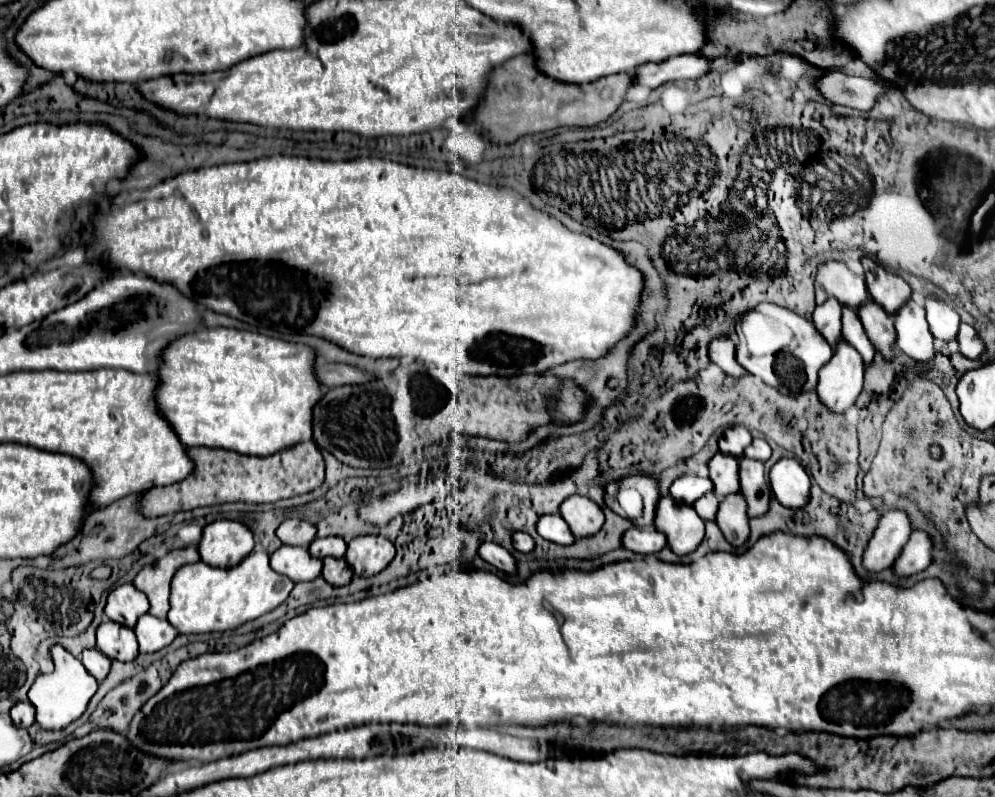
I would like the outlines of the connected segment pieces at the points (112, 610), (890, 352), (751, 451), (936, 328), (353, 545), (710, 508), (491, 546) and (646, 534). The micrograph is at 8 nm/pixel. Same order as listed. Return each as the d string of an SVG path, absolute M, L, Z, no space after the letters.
M122 584L116 586L110 594L108 594L108 602L106 602L106 616L122 626L134 628L138 618L142 614L146 614L150 608L146 594L142 594L138 588L134 588L134 584Z
M866 298L866 304L862 304L862 308L856 310L870 342L874 344L874 348L886 358L890 360L894 356L894 326L892 326L892 318L884 312L884 308L874 302L872 298Z
M764 438L752 440L752 444L746 448L744 456L770 456L770 446Z
M926 296L924 308L926 308L926 316L928 316L932 336L954 342L958 326L960 326L958 312L948 302L944 302L936 296Z
M358 536L348 542L344 558L354 574L374 576L392 562L394 554L394 544L384 536Z
M708 492L706 496L702 496L698 500L698 504L694 504L694 510L698 512L698 516L702 520L716 520L716 512L718 512L718 504L720 500L716 498L714 492Z
M484 542L480 546L478 554L482 556L482 560L486 560L488 564L496 566L498 570L502 570L506 574L514 574L516 572L516 560L514 560L514 556L508 550L504 550L502 546L494 544L494 542Z
M630 528L622 536L622 546L636 554L656 554L666 546L666 536L656 528Z

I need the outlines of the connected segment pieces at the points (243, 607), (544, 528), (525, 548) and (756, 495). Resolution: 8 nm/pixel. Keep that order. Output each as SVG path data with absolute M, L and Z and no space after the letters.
M262 548L252 550L246 560L236 564L234 568L214 568L204 562L194 562L182 566L174 578L172 578L172 592L170 592L170 612L168 612L168 622L180 632L180 634L206 634L206 632L224 632L224 630L234 630L242 626L244 622L256 620L258 616L278 608L294 588L294 582L278 572L274 572L268 564L268 554Z
M548 514L548 516L542 516L538 520L538 534L544 538L544 540L550 540L554 544L560 544L560 546L570 546L574 544L574 534L570 532L566 520L560 516L560 514Z
M516 532L516 534L512 536L512 540L514 540L514 548L516 548L518 552L528 554L528 552L534 550L534 540L532 540L532 536L526 534L526 532Z
M740 460L740 494L748 502L748 516L762 516L770 504L770 486L766 482L764 464L758 460Z

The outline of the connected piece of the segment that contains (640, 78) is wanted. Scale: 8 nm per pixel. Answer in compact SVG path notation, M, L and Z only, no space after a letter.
M682 54L682 56L674 56L658 64L638 66L632 82L654 90L666 82L700 78L708 72L708 68L710 68L710 60L702 58L700 54Z

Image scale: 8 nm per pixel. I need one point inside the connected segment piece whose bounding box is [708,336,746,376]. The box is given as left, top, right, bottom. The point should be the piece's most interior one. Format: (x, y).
(721, 350)

